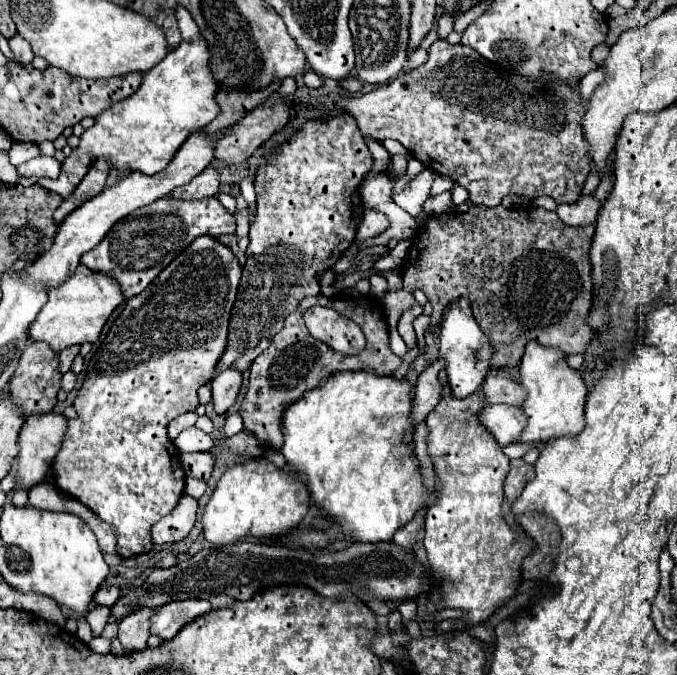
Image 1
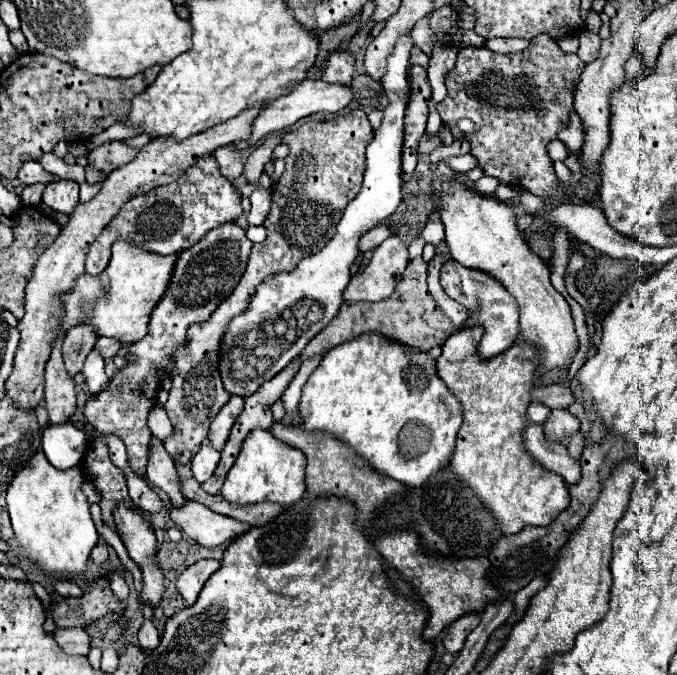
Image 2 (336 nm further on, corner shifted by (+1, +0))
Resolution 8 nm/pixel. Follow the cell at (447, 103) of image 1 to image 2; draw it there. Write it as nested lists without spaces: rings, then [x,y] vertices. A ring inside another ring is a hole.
[[[548,34],[536,36],[524,52],[508,56],[496,54],[488,48],[460,48],[456,68],[446,74],[448,96],[436,106],[436,110],[442,122],[450,126],[454,138],[464,138],[464,134],[456,126],[460,118],[470,118],[474,122],[476,132],[470,134],[470,154],[478,158],[480,168],[484,168],[488,176],[498,178],[502,184],[524,188],[536,196],[548,198],[554,194],[558,178],[546,152],[546,144],[554,140],[558,130],[564,128],[568,122],[568,116],[574,108],[574,84],[578,82],[584,66],[586,64],[576,54],[562,52],[558,48],[558,42]]]

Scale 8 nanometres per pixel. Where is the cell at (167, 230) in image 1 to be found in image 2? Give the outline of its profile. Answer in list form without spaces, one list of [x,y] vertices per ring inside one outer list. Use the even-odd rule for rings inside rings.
[[[204,156],[194,166],[190,166],[186,174],[180,176],[180,180],[128,200],[120,208],[120,212],[112,218],[112,222],[102,230],[96,242],[90,246],[86,258],[86,272],[92,276],[100,276],[104,272],[104,268],[110,262],[110,248],[116,242],[116,238],[134,240],[136,246],[142,246],[144,250],[162,256],[180,254],[182,250],[192,248],[214,226],[228,220],[236,220],[240,214],[242,214],[240,194],[220,174],[216,158]]]

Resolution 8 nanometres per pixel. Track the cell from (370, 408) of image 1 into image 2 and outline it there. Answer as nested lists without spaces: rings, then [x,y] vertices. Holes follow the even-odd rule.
[[[368,332],[328,350],[302,388],[300,422],[306,430],[332,432],[362,454],[374,470],[402,482],[408,488],[416,488],[450,462],[456,434],[462,426],[462,406],[440,380],[436,360],[432,360],[428,352],[384,338],[380,332]]]

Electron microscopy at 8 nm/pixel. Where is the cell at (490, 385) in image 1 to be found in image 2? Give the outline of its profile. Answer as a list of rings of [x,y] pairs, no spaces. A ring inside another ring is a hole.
[[[552,384],[546,388],[534,388],[532,398],[546,404],[548,408],[568,408],[570,404],[576,402],[576,396],[572,390],[564,384]]]

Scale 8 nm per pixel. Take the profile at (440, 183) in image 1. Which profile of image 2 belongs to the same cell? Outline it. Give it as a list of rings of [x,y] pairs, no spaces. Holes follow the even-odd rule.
[[[472,154],[452,156],[452,158],[448,158],[448,160],[446,160],[446,164],[448,164],[454,172],[458,172],[458,174],[468,172],[468,170],[472,170],[472,168],[476,168],[476,166],[478,166],[478,162],[476,162],[476,158],[474,158]]]

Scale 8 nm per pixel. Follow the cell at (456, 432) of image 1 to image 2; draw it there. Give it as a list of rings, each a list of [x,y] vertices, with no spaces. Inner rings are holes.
[[[482,326],[452,334],[442,344],[442,356],[436,366],[438,376],[464,408],[464,424],[456,436],[450,466],[498,518],[502,534],[510,536],[526,526],[548,526],[568,508],[570,494],[562,476],[534,462],[522,438],[538,368],[538,350],[526,342],[514,342],[498,358],[482,360],[478,356],[482,334]]]

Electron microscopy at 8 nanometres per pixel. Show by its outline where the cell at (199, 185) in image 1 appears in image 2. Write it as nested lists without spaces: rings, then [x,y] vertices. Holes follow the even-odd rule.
[[[228,144],[224,148],[218,148],[214,152],[214,156],[216,156],[218,164],[220,164],[220,172],[228,180],[234,180],[234,178],[238,178],[242,174],[242,168],[244,168],[244,164],[242,164],[242,152],[236,150],[234,144]]]

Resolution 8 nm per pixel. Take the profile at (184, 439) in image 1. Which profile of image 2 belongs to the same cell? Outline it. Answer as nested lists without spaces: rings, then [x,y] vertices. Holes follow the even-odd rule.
[[[204,444],[198,448],[198,452],[194,454],[192,458],[192,474],[194,478],[204,484],[216,470],[218,466],[218,460],[220,460],[220,452],[214,450],[210,444]]]

